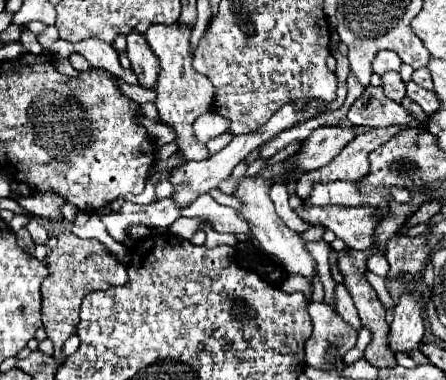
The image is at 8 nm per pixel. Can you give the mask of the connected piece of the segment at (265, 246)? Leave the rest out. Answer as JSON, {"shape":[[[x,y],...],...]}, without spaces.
{"shape":[[[259,176],[245,178],[243,184],[235,190],[235,196],[243,202],[243,208],[241,208],[239,216],[243,220],[247,220],[247,224],[251,228],[251,234],[256,242],[258,240],[260,248],[281,260],[287,274],[299,274],[299,276],[307,278],[309,282],[313,282],[315,272],[317,272],[317,262],[313,262],[313,256],[305,250],[305,242],[299,238],[299,234],[295,230],[287,228],[285,222],[277,216],[275,206],[273,206],[273,202],[269,198],[269,188],[271,188],[271,184],[265,182],[263,178],[259,178]]]}

